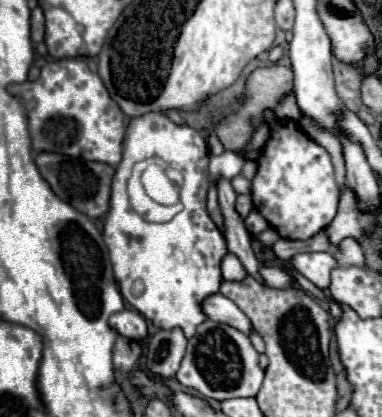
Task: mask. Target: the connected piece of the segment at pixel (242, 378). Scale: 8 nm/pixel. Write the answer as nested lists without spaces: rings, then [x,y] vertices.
[[[207,319],[189,339],[177,379],[183,385],[195,387],[207,401],[223,401],[233,397],[255,397],[263,383],[263,371],[259,367],[259,353],[247,335],[231,325]]]

